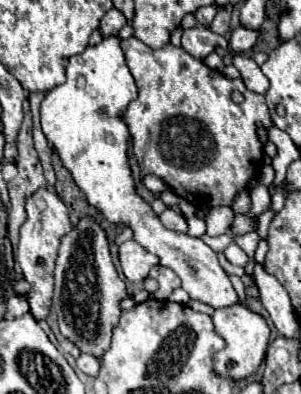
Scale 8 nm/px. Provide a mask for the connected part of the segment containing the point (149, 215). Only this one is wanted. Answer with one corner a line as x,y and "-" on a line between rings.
105,37
99,45
89,45
81,55
73,55
65,73
67,81
51,89
41,103
41,129
75,185
85,193
87,203
109,223
133,229
133,239
157,255
161,265
179,275
181,287
191,299
207,303
213,309
237,305
239,297
227,273
221,269
217,253
197,237
163,227
153,207
137,193
127,159
131,135
123,121
127,105
137,97
137,85
127,67
119,37

